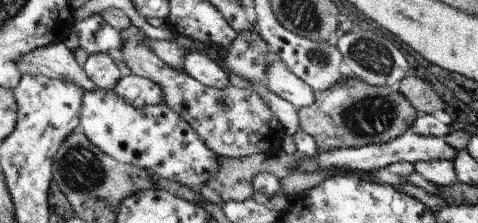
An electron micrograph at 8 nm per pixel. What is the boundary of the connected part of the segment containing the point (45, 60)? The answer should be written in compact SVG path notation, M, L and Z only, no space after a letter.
M64 42L48 44L24 54L16 68L22 74L30 76L47 76L51 79L64 78L80 84L84 90L95 90L97 86L85 75L84 69L74 59L73 52Z

